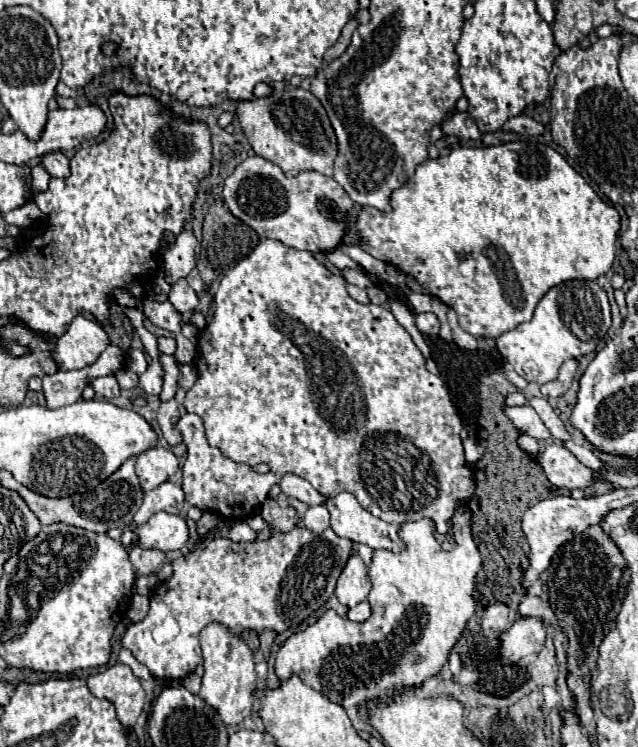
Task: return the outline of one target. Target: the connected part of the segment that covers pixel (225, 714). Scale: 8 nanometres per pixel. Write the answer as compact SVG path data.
M210 624L200 634L202 654L204 654L204 676L200 698L212 706L226 726L240 726L246 716L250 716L254 706L254 690L256 690L256 672L254 672L254 656L252 650L244 644L242 638L228 634L226 626Z

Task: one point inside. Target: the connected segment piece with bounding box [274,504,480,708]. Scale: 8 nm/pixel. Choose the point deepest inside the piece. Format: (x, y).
(421, 600)

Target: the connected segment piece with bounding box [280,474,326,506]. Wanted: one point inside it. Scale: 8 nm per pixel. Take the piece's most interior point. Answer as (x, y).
(291, 485)

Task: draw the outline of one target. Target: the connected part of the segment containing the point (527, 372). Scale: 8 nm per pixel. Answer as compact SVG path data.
M566 282L550 288L538 302L530 322L518 324L514 330L496 338L500 354L528 382L546 384L558 376L560 366L570 358L592 352L612 324L606 292L596 282Z

